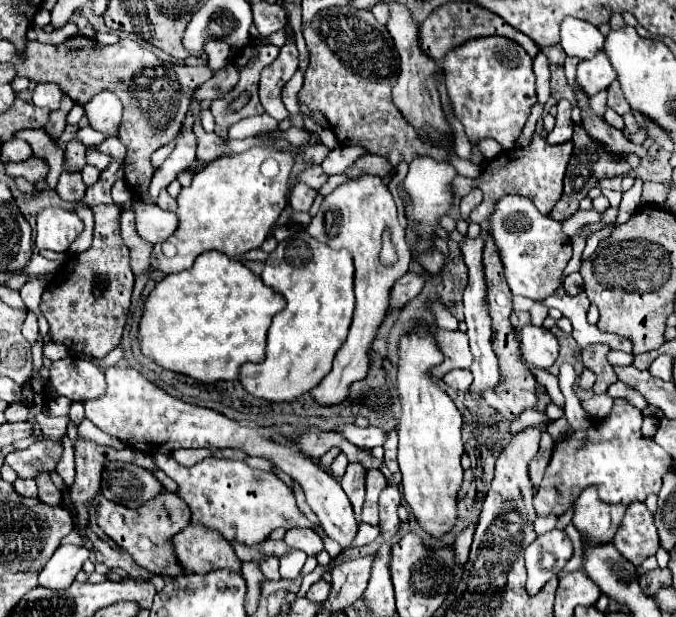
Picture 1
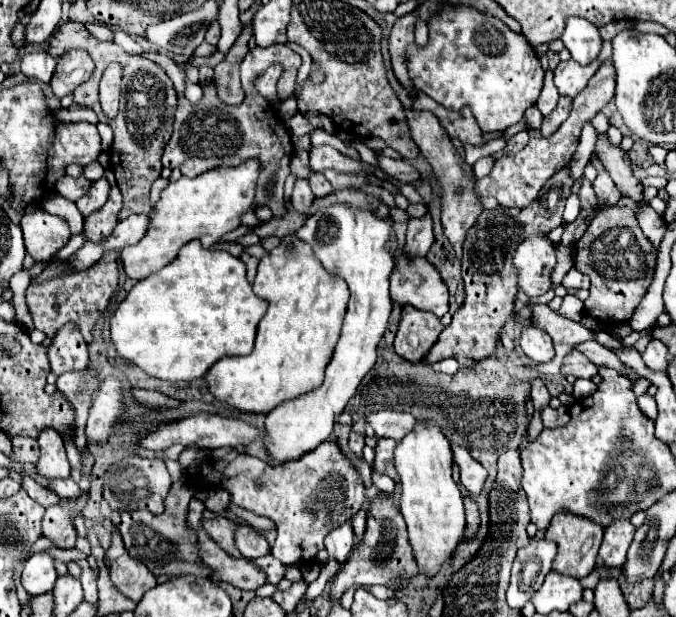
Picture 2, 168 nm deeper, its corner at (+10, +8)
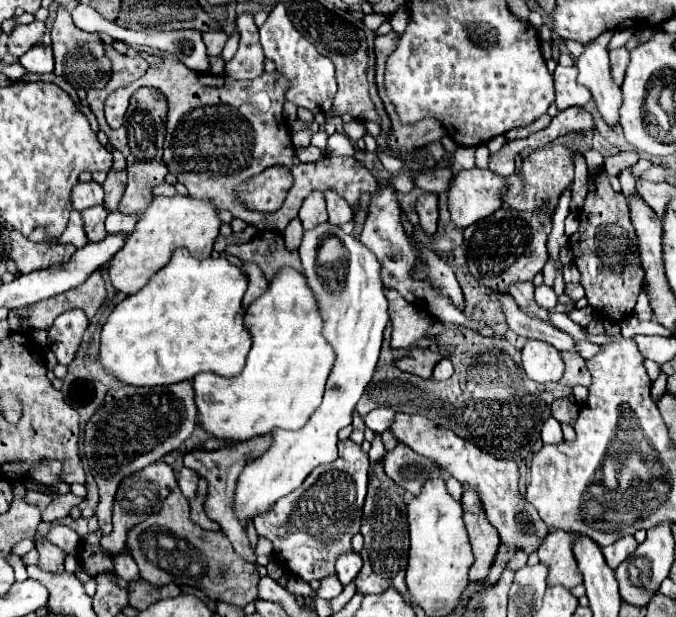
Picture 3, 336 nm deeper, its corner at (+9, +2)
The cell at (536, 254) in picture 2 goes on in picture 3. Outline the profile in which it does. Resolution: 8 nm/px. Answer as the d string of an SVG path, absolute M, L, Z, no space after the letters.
M539 285L539 287L535 287L535 301L537 301L539 307L543 307L547 311L553 311L555 305L557 305L557 295L551 287Z

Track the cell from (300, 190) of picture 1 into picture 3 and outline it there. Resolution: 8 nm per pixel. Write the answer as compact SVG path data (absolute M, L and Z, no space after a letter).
M315 191L305 199L305 203L301 205L301 211L299 211L299 219L307 231L317 227L319 223L327 221L327 207L325 207L323 193Z

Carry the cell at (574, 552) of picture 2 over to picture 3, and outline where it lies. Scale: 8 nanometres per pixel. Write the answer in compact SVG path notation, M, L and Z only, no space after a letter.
M555 531L549 533L543 545L539 547L537 555L539 561L549 569L547 575L547 585L563 585L567 589L573 589L575 585L583 583L583 575L577 569L577 561L573 557L573 539L571 533L565 531Z

